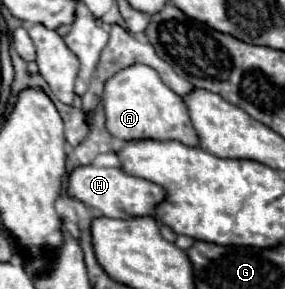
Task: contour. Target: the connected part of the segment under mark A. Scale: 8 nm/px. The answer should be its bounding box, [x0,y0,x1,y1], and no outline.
[90,63,198,165]

